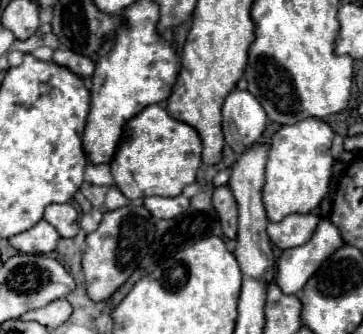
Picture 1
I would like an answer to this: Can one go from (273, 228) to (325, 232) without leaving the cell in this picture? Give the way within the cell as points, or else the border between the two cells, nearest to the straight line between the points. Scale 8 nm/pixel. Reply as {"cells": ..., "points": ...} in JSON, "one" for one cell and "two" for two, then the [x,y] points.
{"cells":"two","points":[[282,250],[299,247],[307,243],[312,238],[312,235],[314,235],[319,218]]}

